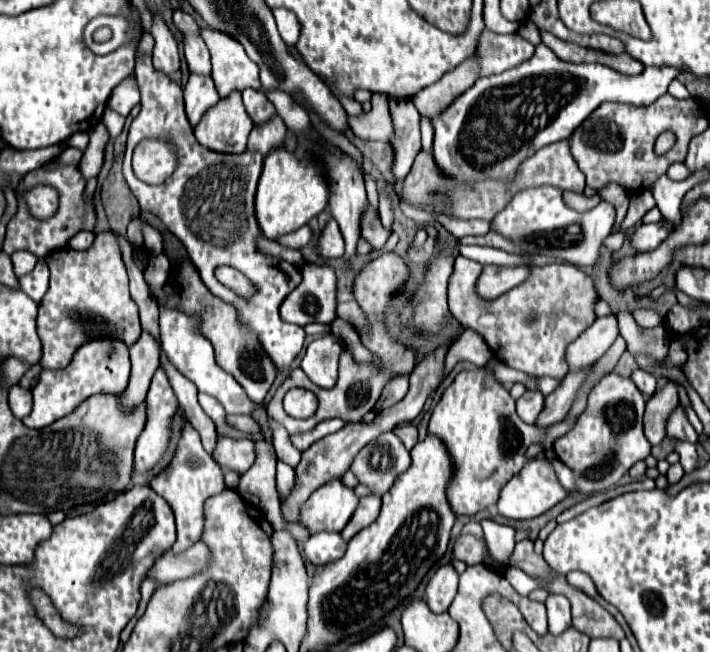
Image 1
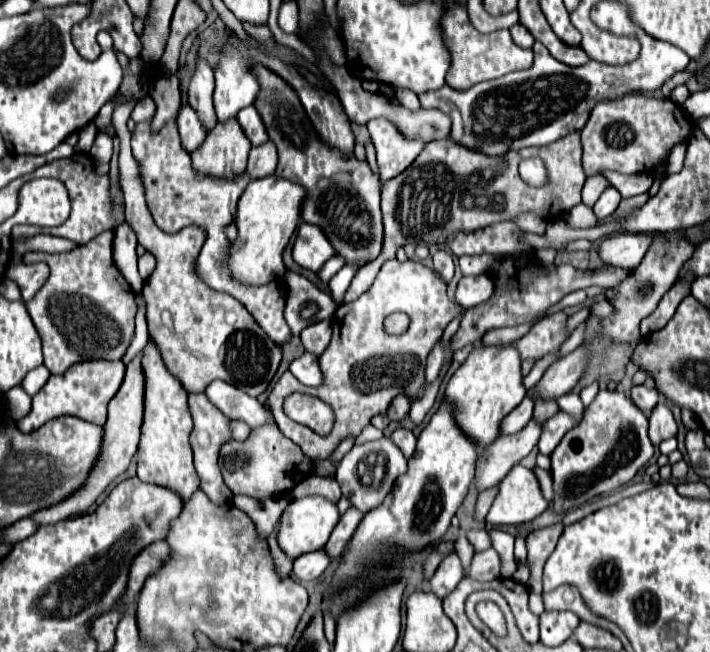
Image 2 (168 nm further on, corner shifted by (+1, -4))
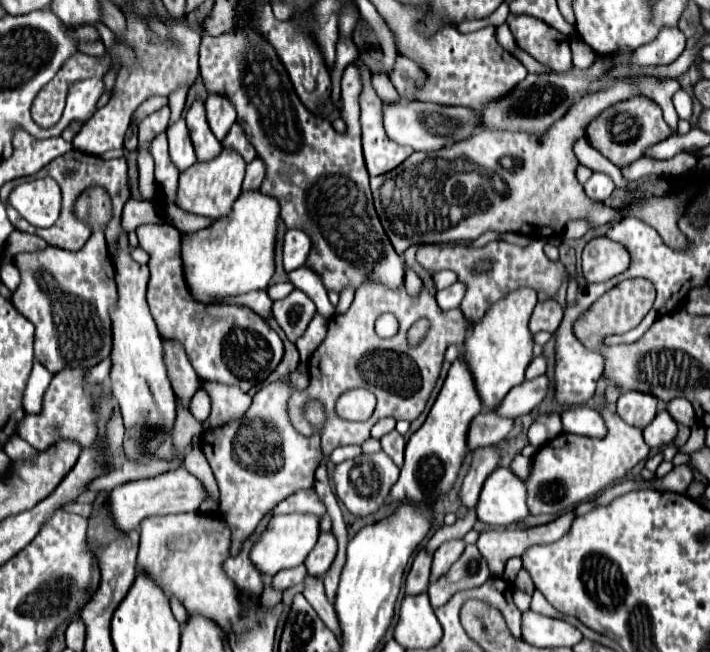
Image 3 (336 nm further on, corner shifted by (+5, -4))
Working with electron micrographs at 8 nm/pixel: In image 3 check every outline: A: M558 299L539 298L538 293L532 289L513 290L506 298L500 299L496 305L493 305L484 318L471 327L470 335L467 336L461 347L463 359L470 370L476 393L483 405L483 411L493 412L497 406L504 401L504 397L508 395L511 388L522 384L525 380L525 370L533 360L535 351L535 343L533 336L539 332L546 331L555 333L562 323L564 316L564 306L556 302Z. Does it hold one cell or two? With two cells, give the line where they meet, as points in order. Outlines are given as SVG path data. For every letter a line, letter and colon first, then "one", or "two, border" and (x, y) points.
A: two, border (540, 299), (533, 307), (528, 320), (528, 331), (532, 337)

